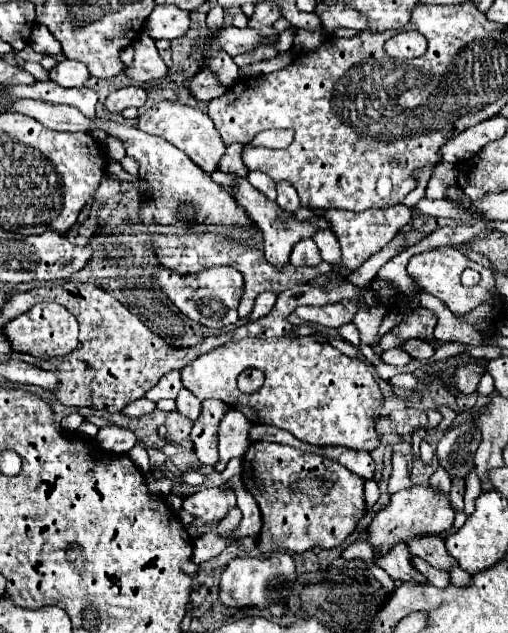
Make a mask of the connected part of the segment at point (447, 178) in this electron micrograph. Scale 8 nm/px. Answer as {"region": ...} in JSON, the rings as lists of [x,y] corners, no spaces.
{"region":[[[446,164],[446,166],[436,166],[434,176],[428,182],[426,188],[426,198],[444,198],[444,190],[448,186],[456,184],[456,166]]]}

